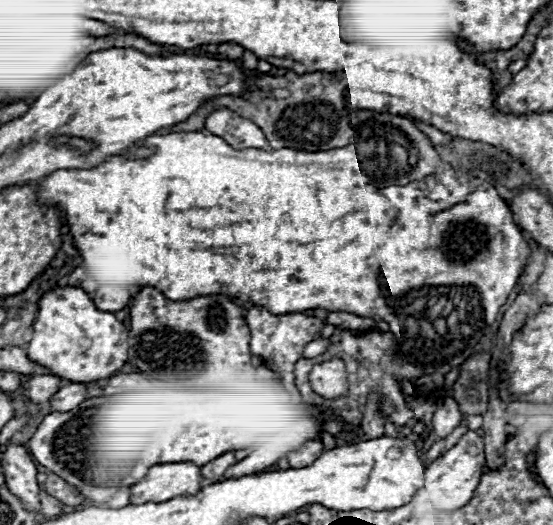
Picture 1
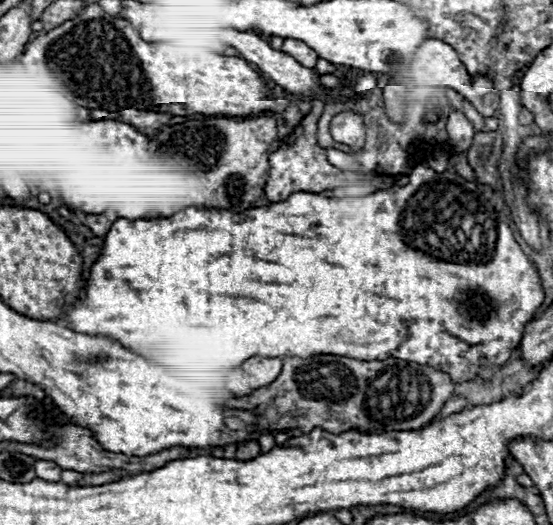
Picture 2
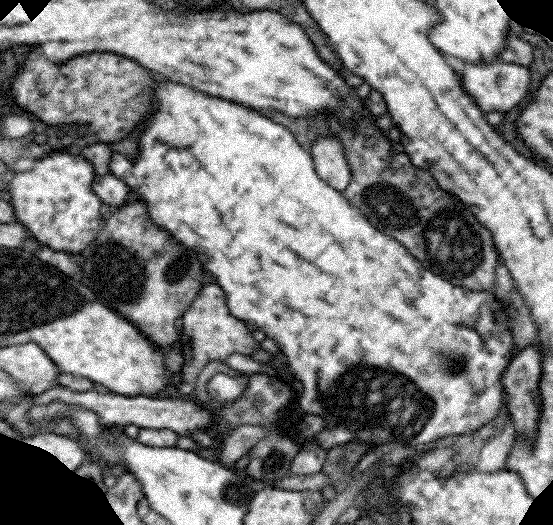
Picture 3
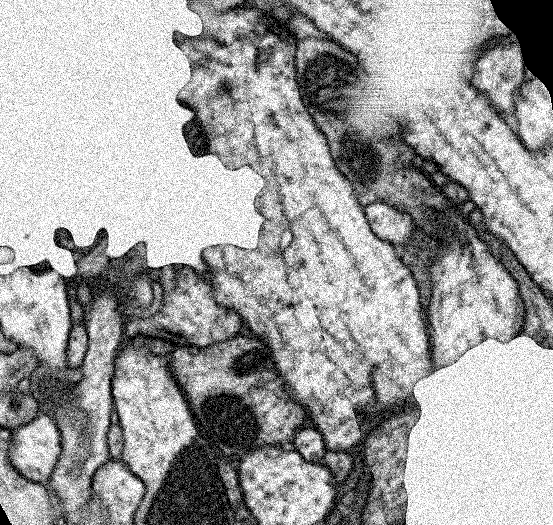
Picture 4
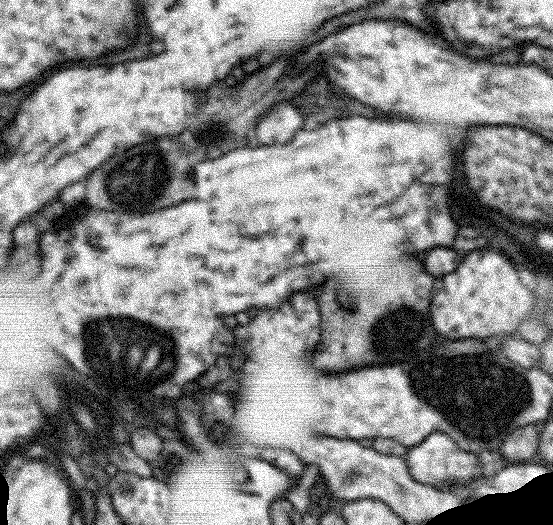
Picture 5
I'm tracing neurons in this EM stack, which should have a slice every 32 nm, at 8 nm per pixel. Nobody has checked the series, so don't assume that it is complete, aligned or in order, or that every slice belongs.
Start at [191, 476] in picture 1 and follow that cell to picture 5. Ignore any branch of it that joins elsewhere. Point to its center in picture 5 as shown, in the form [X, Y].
[438, 460]

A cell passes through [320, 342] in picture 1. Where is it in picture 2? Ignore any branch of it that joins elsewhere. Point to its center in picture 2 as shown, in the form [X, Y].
[343, 160]

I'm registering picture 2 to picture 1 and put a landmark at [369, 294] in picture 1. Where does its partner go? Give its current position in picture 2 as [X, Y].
[388, 211]

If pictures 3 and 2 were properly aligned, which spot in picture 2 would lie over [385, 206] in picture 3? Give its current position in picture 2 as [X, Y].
[323, 378]

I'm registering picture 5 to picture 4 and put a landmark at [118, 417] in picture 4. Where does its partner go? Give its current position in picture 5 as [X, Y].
[364, 438]

